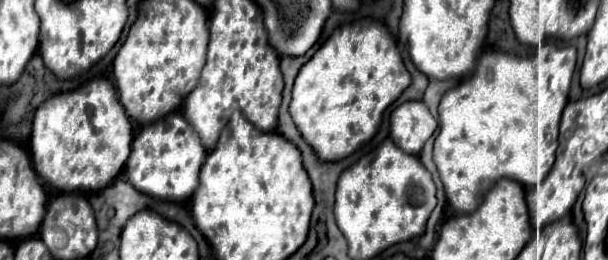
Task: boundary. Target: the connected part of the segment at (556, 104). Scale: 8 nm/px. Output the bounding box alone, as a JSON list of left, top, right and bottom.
[433,47,575,213]

